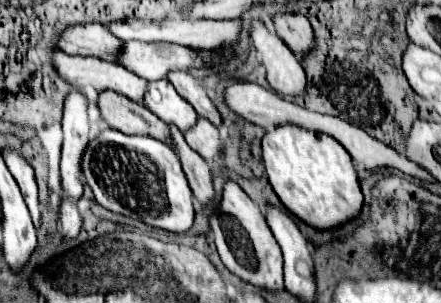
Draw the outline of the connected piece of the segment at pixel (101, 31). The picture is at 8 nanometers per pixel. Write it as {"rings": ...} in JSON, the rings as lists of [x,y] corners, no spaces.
{"rings":[[[74,25],[64,31],[58,41],[60,49],[68,55],[84,55],[84,57],[98,57],[108,63],[116,63],[114,55],[122,53],[124,41],[114,39],[114,35],[104,25]]]}

